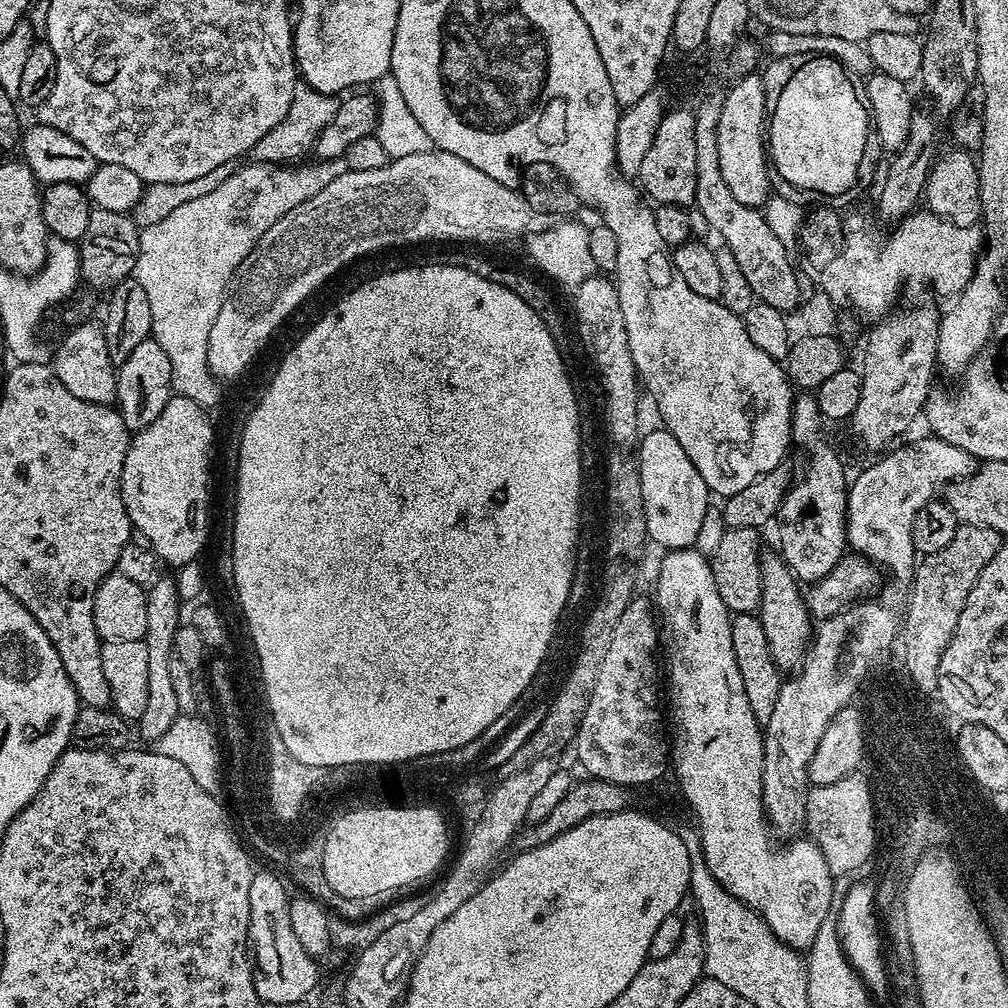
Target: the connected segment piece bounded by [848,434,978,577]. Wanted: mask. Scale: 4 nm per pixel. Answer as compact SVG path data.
M924 434L924 437L922 437L921 440L916 440L913 444L904 444L901 448L895 448L896 447L893 447L891 450L888 450L893 450L893 452L885 451L883 453L885 456L882 457L877 464L870 465L869 468L857 478L857 480L855 477L855 479L851 481L848 490L848 548L851 549L853 553L867 556L868 559L877 566L883 566L885 569L887 569L886 567L893 568L898 575L905 575L904 577L907 577L909 573L915 569L918 563L918 553L914 546L914 538L912 537L912 531L914 530L914 514L918 514L918 510L922 510L922 506L926 506L926 502L937 499L939 492L936 491L938 491L940 487L941 491L945 486L951 484L953 480L958 480L965 476L972 475L978 467L978 461L976 457L971 456L966 450L962 450L958 446L950 446L950 442L940 440L937 436L931 434Z

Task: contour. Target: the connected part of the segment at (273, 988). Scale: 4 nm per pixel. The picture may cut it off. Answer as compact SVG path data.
M257 871L250 882L248 942L250 956L254 961L256 993L265 1005L304 1002L312 991L317 991L321 983L320 972L316 969L317 961L306 954L306 950L302 950L302 942L290 926L284 884L272 872Z

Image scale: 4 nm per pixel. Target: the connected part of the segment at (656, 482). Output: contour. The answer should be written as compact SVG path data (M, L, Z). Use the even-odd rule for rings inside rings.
M663 426L647 432L639 437L634 452L638 474L642 478L647 539L653 545L661 544L664 550L693 547L710 503L708 487L706 482L702 482L702 474L698 474L698 466L690 462L686 450L682 450L674 434L670 434Z

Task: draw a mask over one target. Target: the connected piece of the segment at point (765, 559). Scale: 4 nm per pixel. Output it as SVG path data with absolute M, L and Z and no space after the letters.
M765 551L760 557L762 598L758 615L762 630L766 630L766 642L770 642L770 654L774 662L782 670L796 670L808 654L808 646L814 635L814 621L808 612L808 605L804 603L804 592L796 575L788 568L783 556L772 552Z

